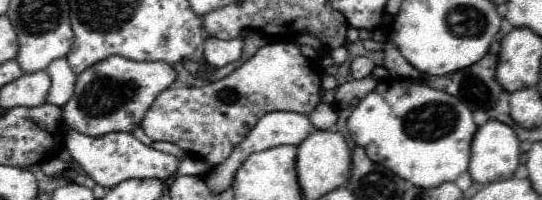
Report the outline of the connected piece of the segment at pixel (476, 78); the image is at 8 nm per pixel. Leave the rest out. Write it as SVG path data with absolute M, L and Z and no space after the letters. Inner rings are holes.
M495 42L481 62L459 70L457 74L447 74L441 78L425 76L423 80L437 90L453 94L461 102L467 102L471 110L491 110L503 94L503 88L495 78L497 50L499 44Z

